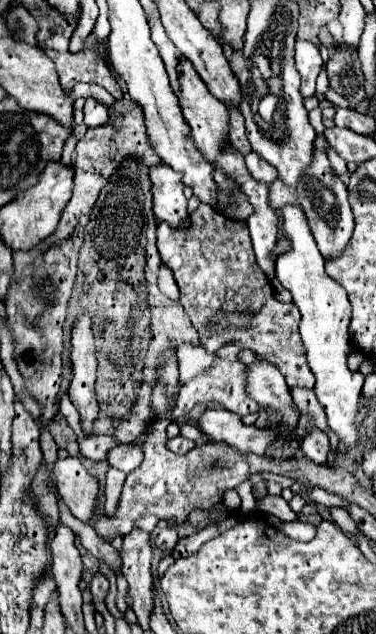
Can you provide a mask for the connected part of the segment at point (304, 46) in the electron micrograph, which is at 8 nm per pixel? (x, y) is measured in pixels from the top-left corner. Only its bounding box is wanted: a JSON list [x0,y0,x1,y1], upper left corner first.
[294,40,324,98]

